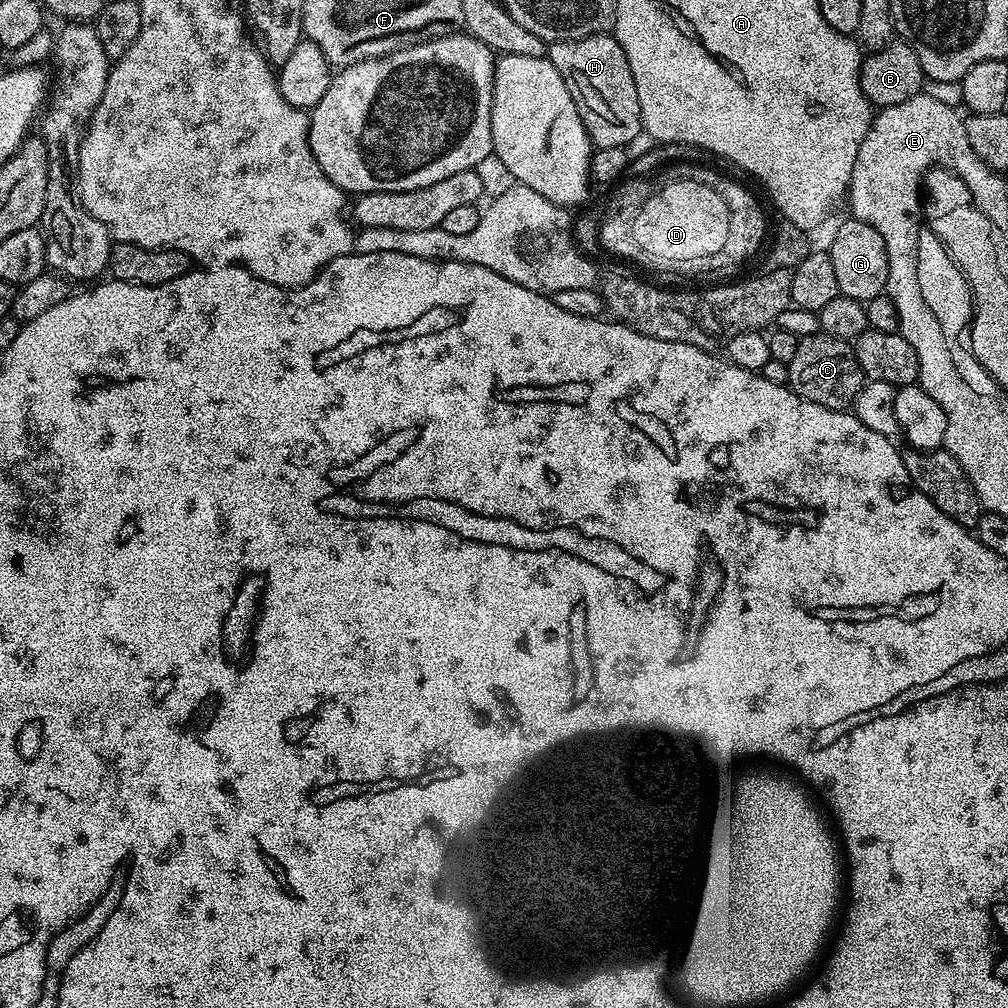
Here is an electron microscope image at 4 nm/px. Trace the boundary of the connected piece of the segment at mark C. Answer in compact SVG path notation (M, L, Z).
M817 334L805 336L798 342L798 351L787 364L789 370L788 387L801 400L809 400L818 406L837 410L851 409L856 395L866 383L863 370L858 366L856 349L847 340Z

